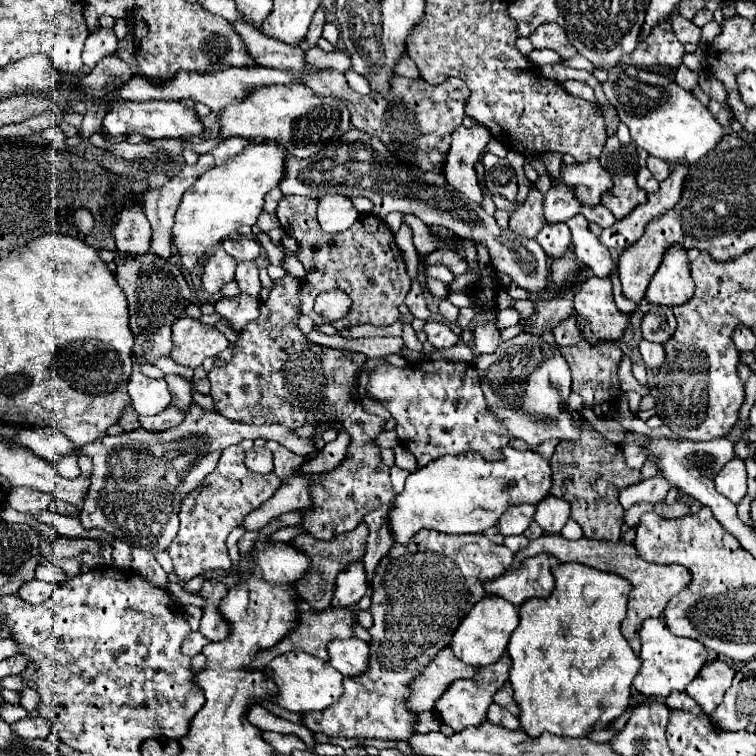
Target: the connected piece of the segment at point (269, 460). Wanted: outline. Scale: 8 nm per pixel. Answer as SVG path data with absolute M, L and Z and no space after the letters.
M251 448L245 454L245 466L257 474L273 472L273 454L267 448Z

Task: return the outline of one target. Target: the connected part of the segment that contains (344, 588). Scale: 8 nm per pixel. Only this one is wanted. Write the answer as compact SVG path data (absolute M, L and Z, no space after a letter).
M357 560L345 568L335 582L335 596L331 606L353 606L367 594L367 574L363 562Z

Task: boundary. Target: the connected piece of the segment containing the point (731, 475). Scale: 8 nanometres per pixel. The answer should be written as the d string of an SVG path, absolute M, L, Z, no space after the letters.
M731 460L721 468L721 472L715 478L715 488L719 494L729 498L733 504L737 504L747 494L747 470L745 460Z

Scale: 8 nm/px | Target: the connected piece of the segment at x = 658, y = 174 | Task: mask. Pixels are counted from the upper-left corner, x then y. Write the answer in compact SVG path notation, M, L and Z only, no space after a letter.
M649 158L649 160L647 160L647 168L651 170L651 174L653 174L659 182L663 182L663 180L669 176L669 164L663 162L663 160Z

